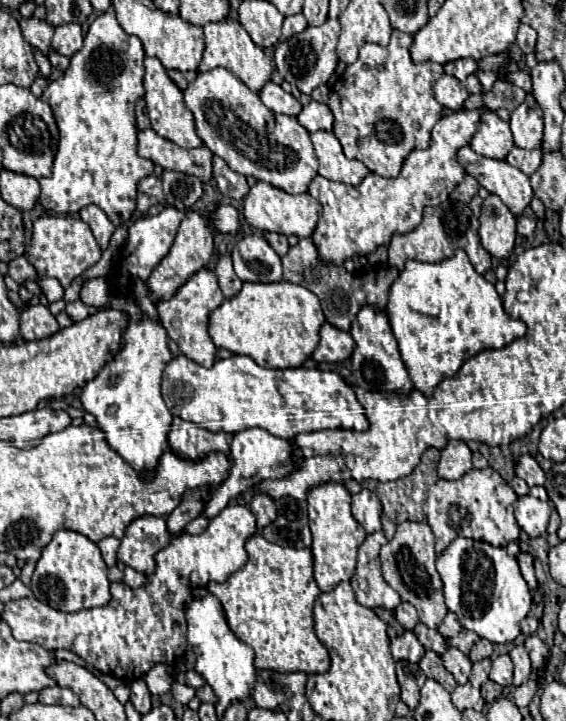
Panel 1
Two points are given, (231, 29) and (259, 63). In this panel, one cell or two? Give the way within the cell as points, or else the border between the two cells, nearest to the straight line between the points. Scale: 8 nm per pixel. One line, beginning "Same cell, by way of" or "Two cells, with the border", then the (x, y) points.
Same cell, by way of (237, 50), (258, 69)

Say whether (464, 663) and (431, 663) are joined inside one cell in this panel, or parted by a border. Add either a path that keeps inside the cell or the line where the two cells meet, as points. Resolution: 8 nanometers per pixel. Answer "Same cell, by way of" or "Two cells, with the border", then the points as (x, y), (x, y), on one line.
Two cells, with the border (440, 655), (445, 668), (455, 677), (458, 685)

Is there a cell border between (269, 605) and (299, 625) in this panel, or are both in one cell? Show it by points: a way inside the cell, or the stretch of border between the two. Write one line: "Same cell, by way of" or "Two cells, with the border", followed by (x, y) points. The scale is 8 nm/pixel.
Same cell, by way of (271, 615), (286, 608)

